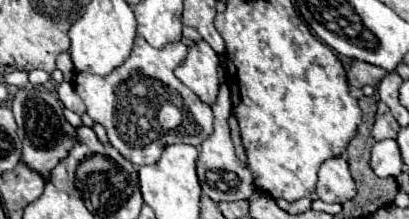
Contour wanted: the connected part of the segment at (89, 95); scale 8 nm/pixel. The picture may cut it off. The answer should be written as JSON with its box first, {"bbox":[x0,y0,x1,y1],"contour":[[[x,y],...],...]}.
{"bbox":[74,37,212,167],"contour":[[[144,37],[134,39],[132,55],[114,69],[110,75],[94,75],[94,73],[78,73],[74,79],[74,89],[82,97],[86,105],[86,113],[96,121],[102,123],[108,131],[108,141],[136,167],[156,163],[162,155],[162,149],[170,143],[188,143],[200,147],[200,143],[212,133],[212,107],[206,105],[194,91],[190,91],[182,81],[174,75],[174,70],[182,63],[186,56],[186,45],[182,41],[170,43],[162,49],[154,49]]]}

